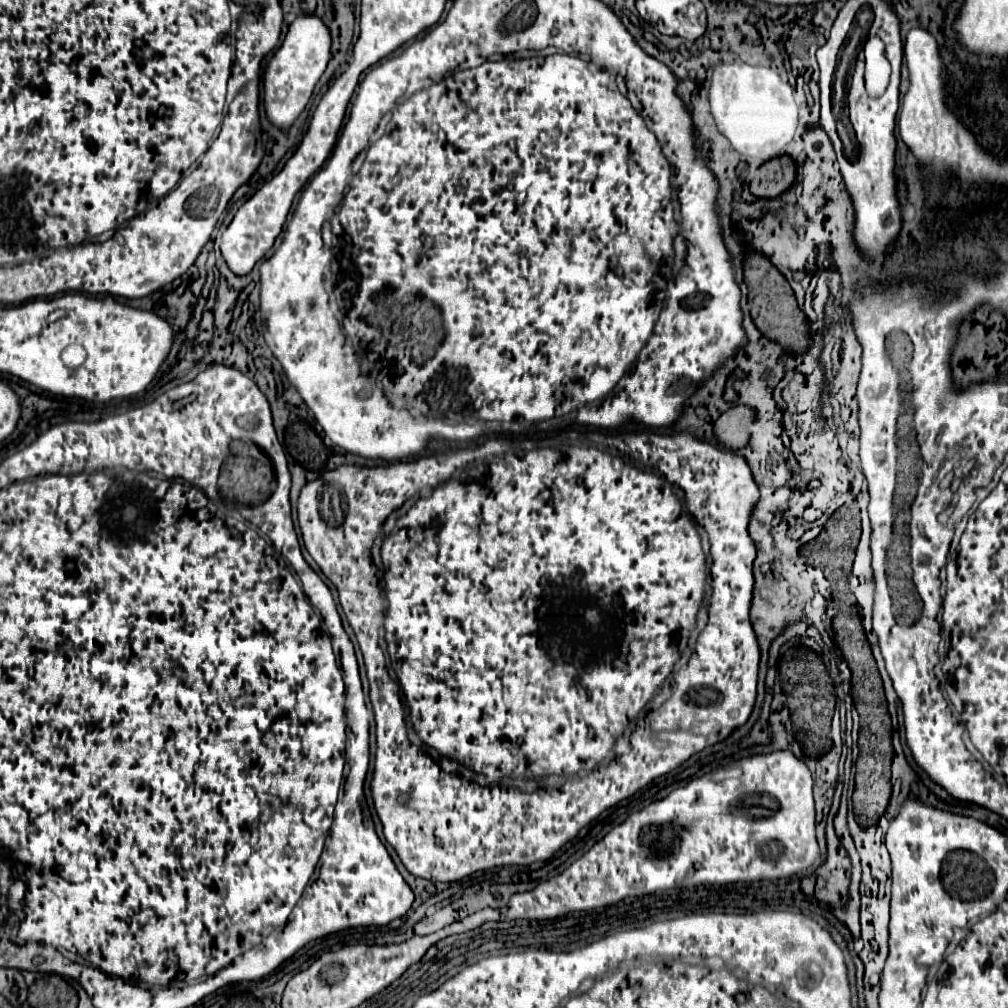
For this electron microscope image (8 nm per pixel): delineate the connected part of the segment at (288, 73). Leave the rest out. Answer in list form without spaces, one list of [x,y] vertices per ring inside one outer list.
[[[300,15],[290,25],[282,47],[270,59],[264,71],[264,107],[270,123],[280,129],[288,129],[296,117],[304,111],[312,97],[314,85],[324,73],[330,59],[330,31],[314,15]]]

